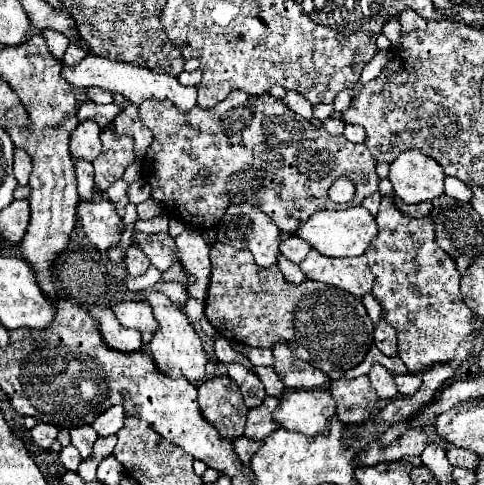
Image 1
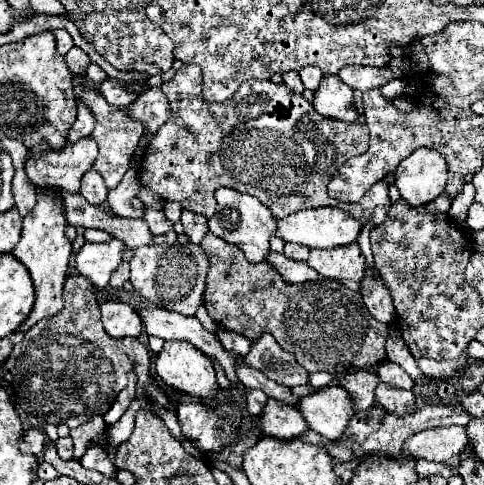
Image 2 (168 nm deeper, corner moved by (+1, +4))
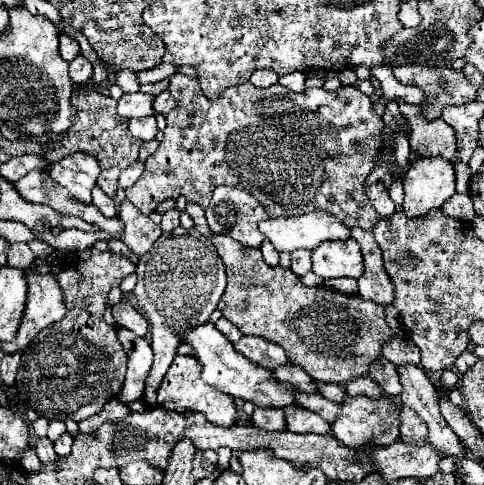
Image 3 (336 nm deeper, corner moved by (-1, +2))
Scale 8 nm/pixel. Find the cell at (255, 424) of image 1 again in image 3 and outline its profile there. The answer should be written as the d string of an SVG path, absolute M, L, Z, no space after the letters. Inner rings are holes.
M285 406L285 422L287 430L293 434L329 434L329 424L315 412L299 408L299 406Z

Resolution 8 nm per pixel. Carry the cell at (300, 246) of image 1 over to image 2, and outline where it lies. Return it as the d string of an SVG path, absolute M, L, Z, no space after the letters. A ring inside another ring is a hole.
M285 244L285 252L283 252L287 258L291 260L299 260L299 262L305 262L309 258L309 248L301 246L301 244Z

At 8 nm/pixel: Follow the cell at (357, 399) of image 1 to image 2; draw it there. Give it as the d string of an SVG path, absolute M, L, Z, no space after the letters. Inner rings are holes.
M367 370L351 372L351 374L347 374L341 380L341 386L351 394L351 400L355 404L355 410L365 410L365 408L371 408L373 406L377 384L379 384L377 374L367 372Z

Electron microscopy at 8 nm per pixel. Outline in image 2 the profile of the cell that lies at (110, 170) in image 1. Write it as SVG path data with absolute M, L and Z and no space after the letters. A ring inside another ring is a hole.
M97 90L83 92L81 98L79 98L79 102L85 104L93 112L93 116L97 120L95 130L91 132L91 138L99 146L99 156L97 156L93 168L103 176L107 188L115 188L121 182L121 178L125 176L125 172L129 170L131 156L134 155L135 148L139 144L139 138L143 134L143 124L137 122L137 120L133 120L133 118L129 118L121 108L113 108L111 104L107 104L107 100L103 98L103 94L97 92Z

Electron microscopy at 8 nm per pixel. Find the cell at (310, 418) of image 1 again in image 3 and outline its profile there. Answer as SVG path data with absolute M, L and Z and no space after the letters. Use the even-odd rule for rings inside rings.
M345 394L343 402L339 404L339 416L331 422L331 434L349 448L359 448L369 442L379 446L389 446L399 438L399 410L391 398L371 400L367 396L349 396Z

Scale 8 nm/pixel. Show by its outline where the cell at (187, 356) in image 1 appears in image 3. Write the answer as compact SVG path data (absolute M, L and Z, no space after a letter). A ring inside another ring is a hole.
M175 356L169 372L165 374L159 390L157 390L157 402L159 406L167 408L167 410L175 410L175 412L183 412L185 408L203 412L207 416L209 422L217 424L217 426L233 426L237 420L237 410L233 404L233 398L229 394L223 394L219 390L215 390L213 386L205 384L201 380L201 362L193 356Z

